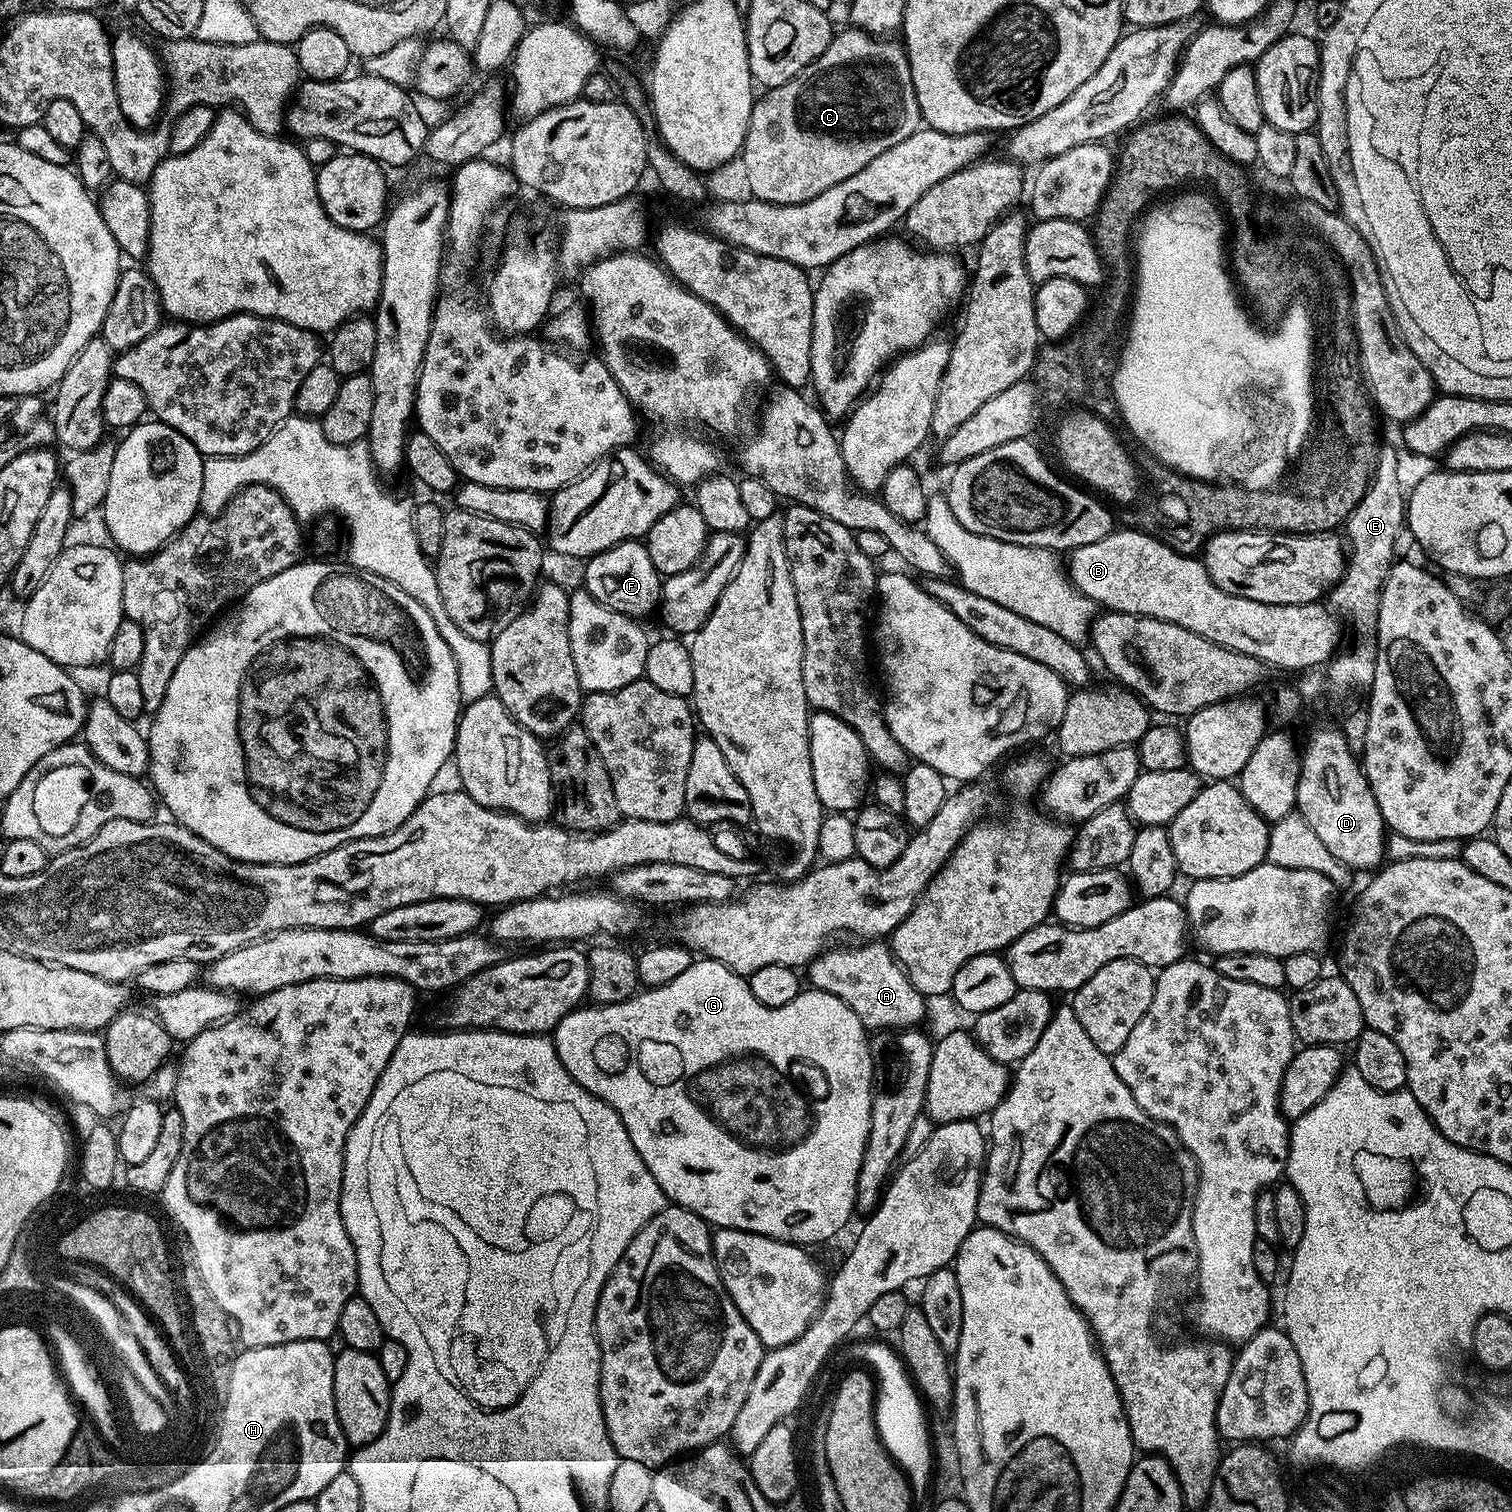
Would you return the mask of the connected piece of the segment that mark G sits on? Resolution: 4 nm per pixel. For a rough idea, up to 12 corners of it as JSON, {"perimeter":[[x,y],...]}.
{"perimeter":[[697,959],[554,1030],[673,1205],[854,1216],[869,1033]]}

